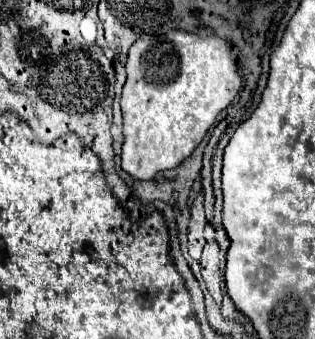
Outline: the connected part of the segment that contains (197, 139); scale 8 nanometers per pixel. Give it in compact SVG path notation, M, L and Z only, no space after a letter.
M169 30L165 34L165 38L157 38L157 36L143 36L139 38L131 48L129 48L129 56L127 56L127 64L125 64L125 70L127 70L127 82L123 86L123 96L121 96L121 110L123 110L123 134L125 134L125 142L123 142L123 154L121 154L121 168L125 172L129 172L133 178L137 180L151 180L157 172L163 172L163 170L171 170L175 166L179 166L187 156L191 156L191 152L201 144L201 140L205 138L207 130L211 128L211 124L215 122L217 114L221 110L225 110L233 98L237 96L239 88L241 88L241 76L239 76L239 70L237 70L237 62L233 60L231 56L231 44L223 38L219 38L217 34L213 36L197 36L197 34L191 34L191 32L185 32L185 30Z

